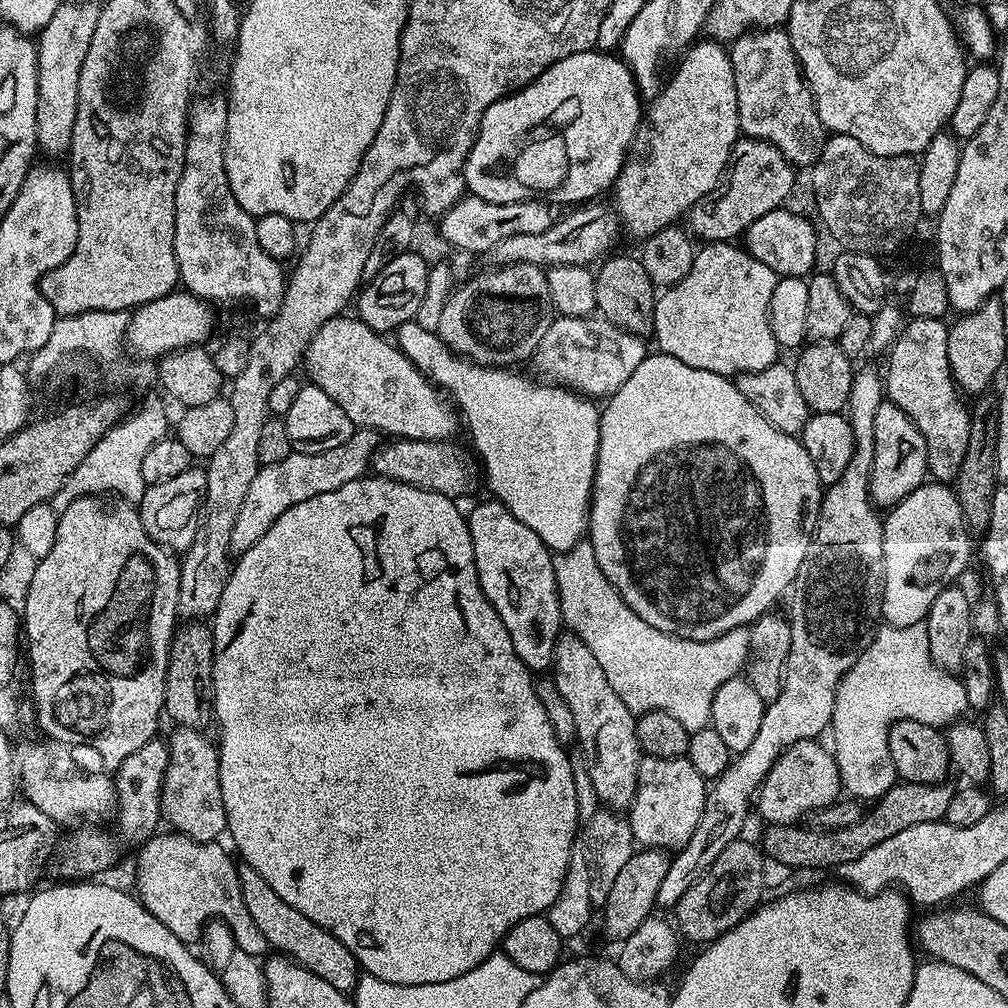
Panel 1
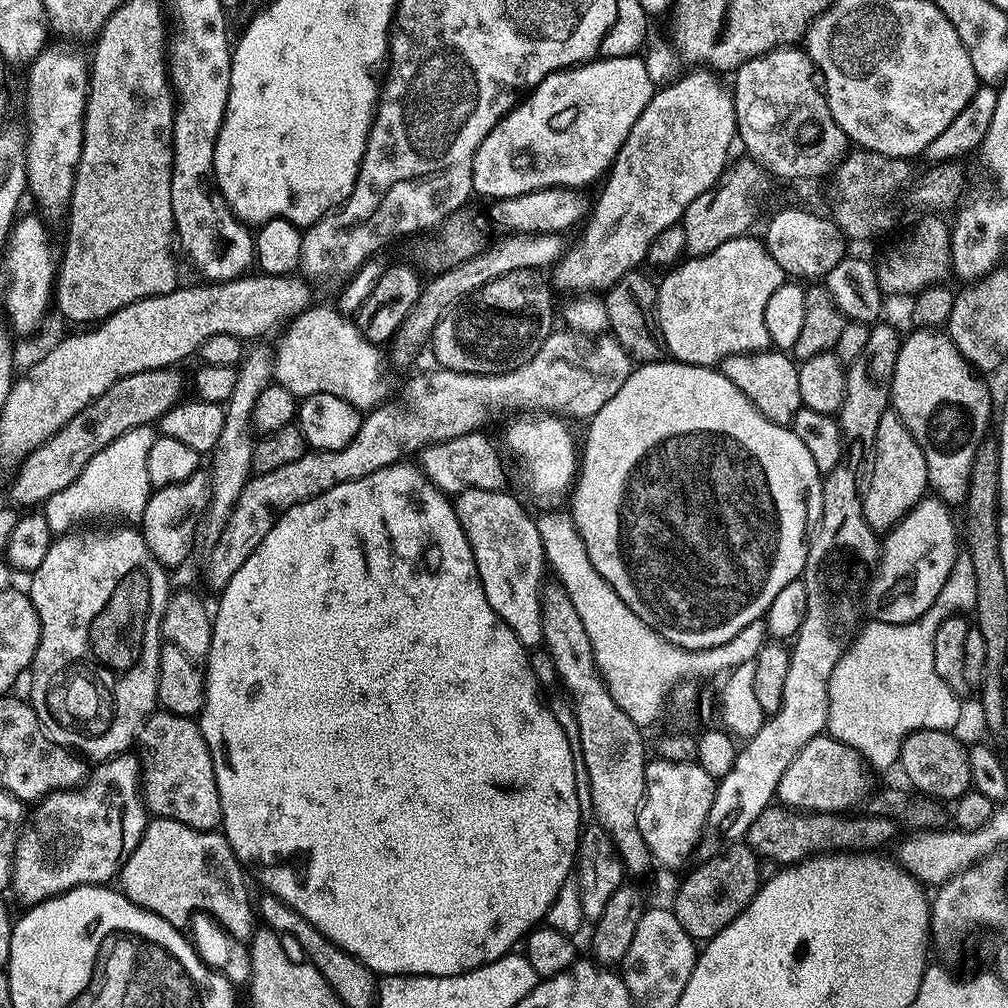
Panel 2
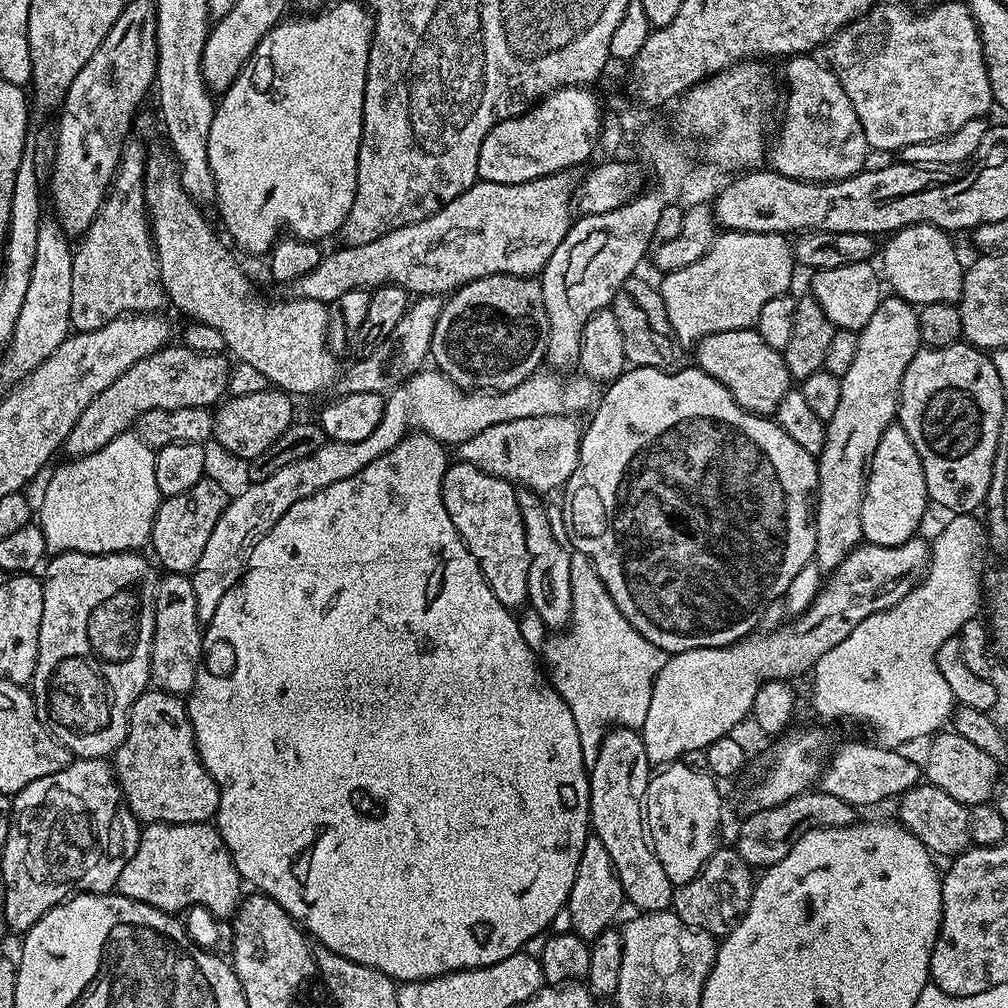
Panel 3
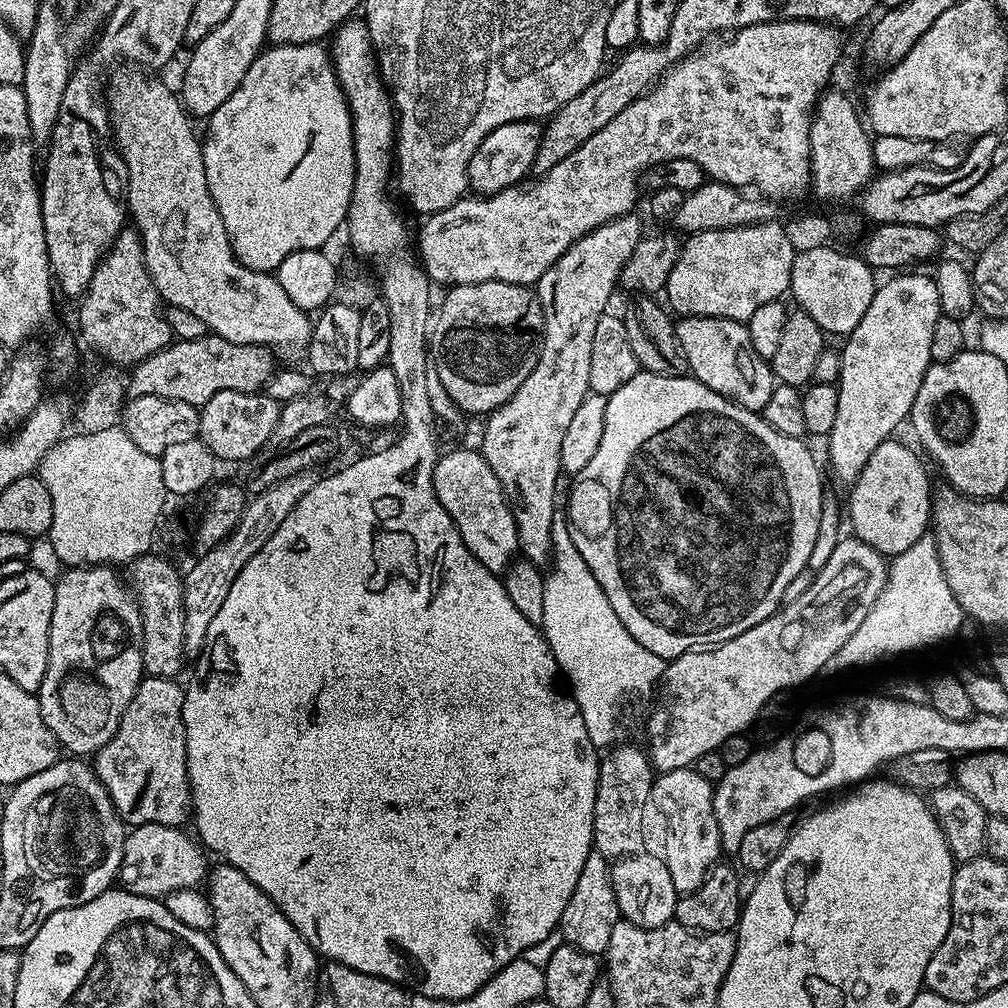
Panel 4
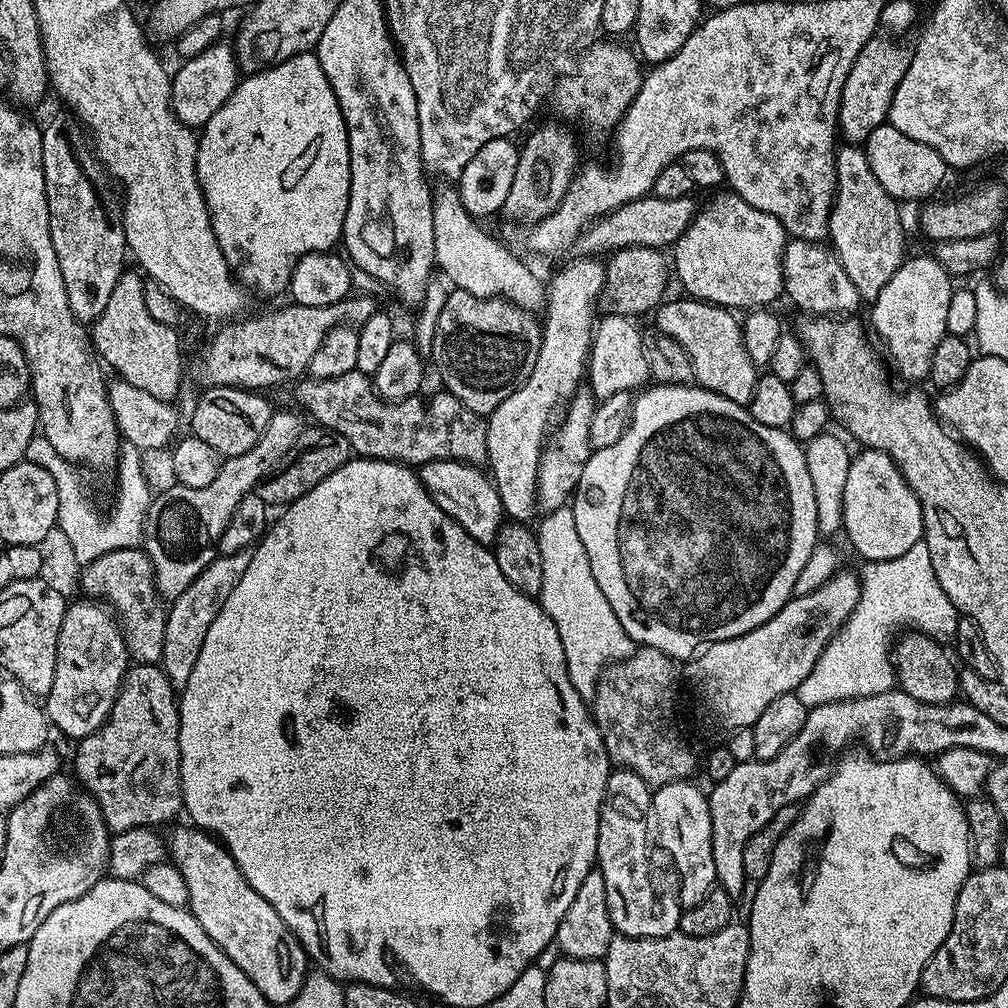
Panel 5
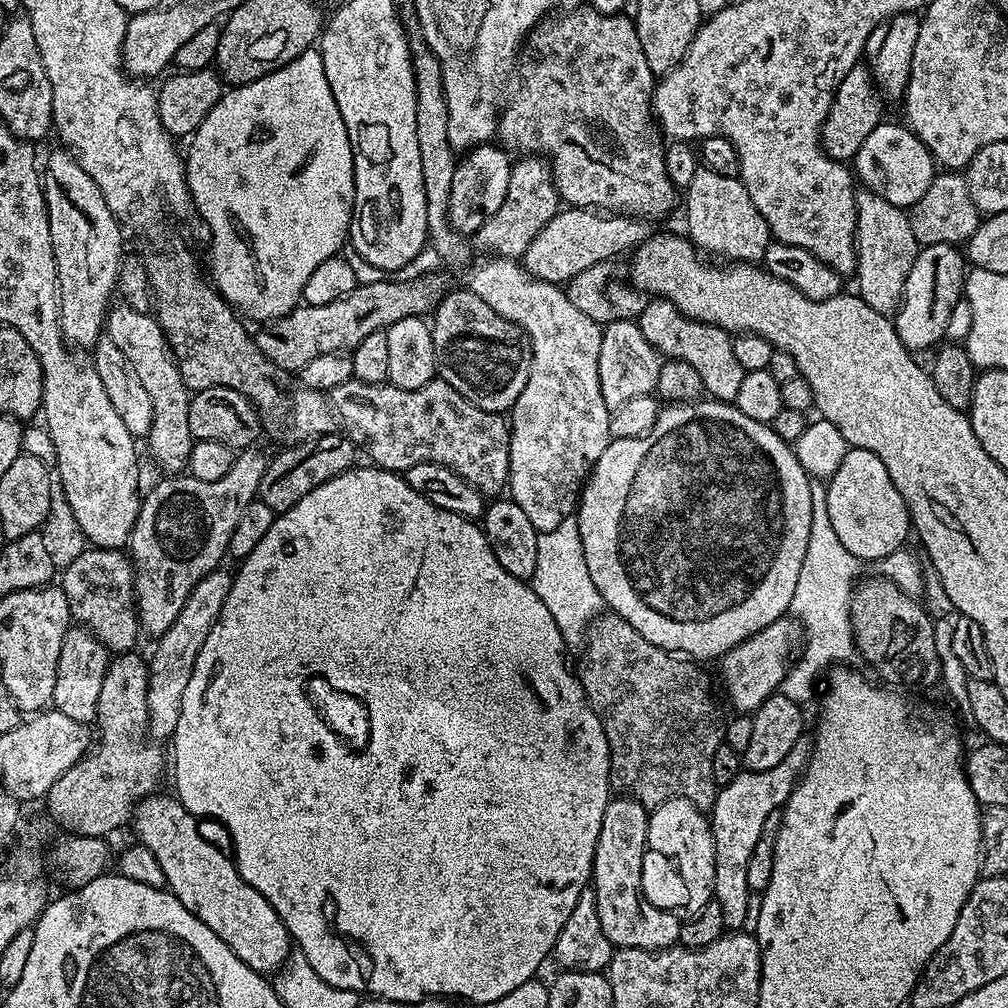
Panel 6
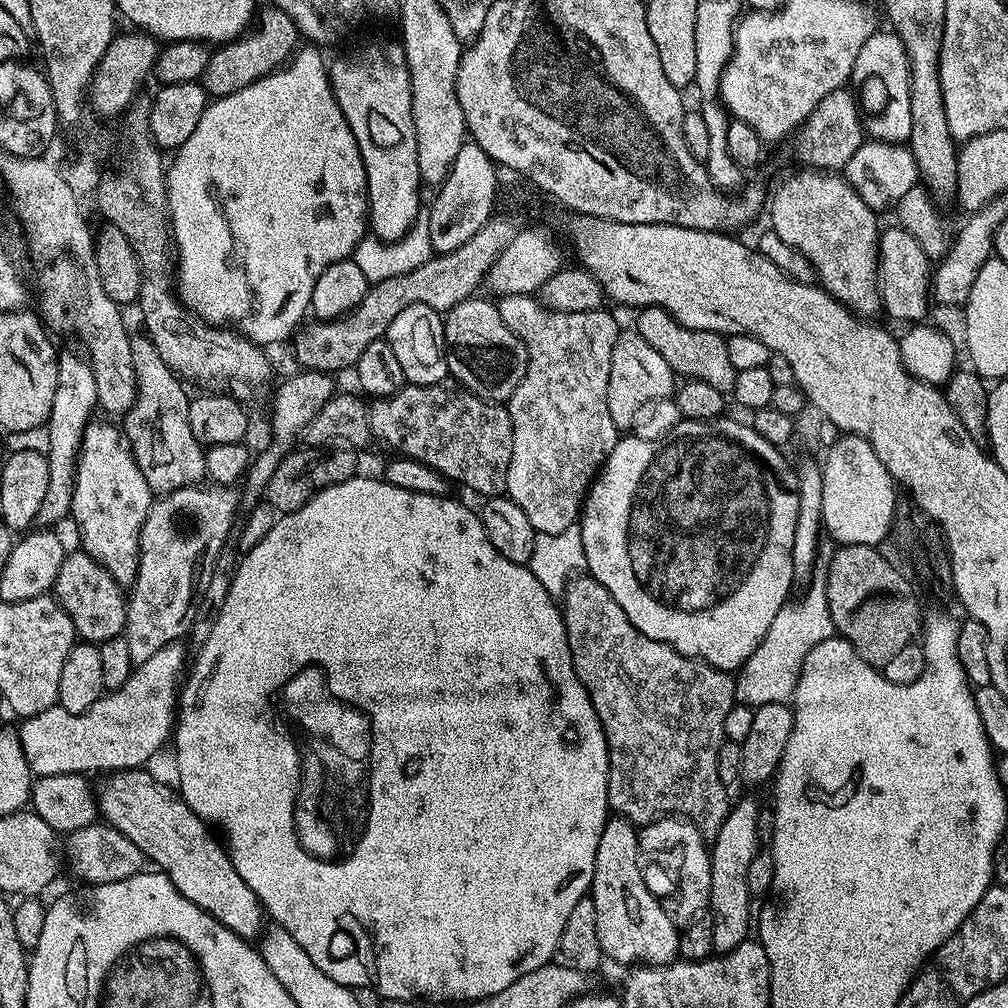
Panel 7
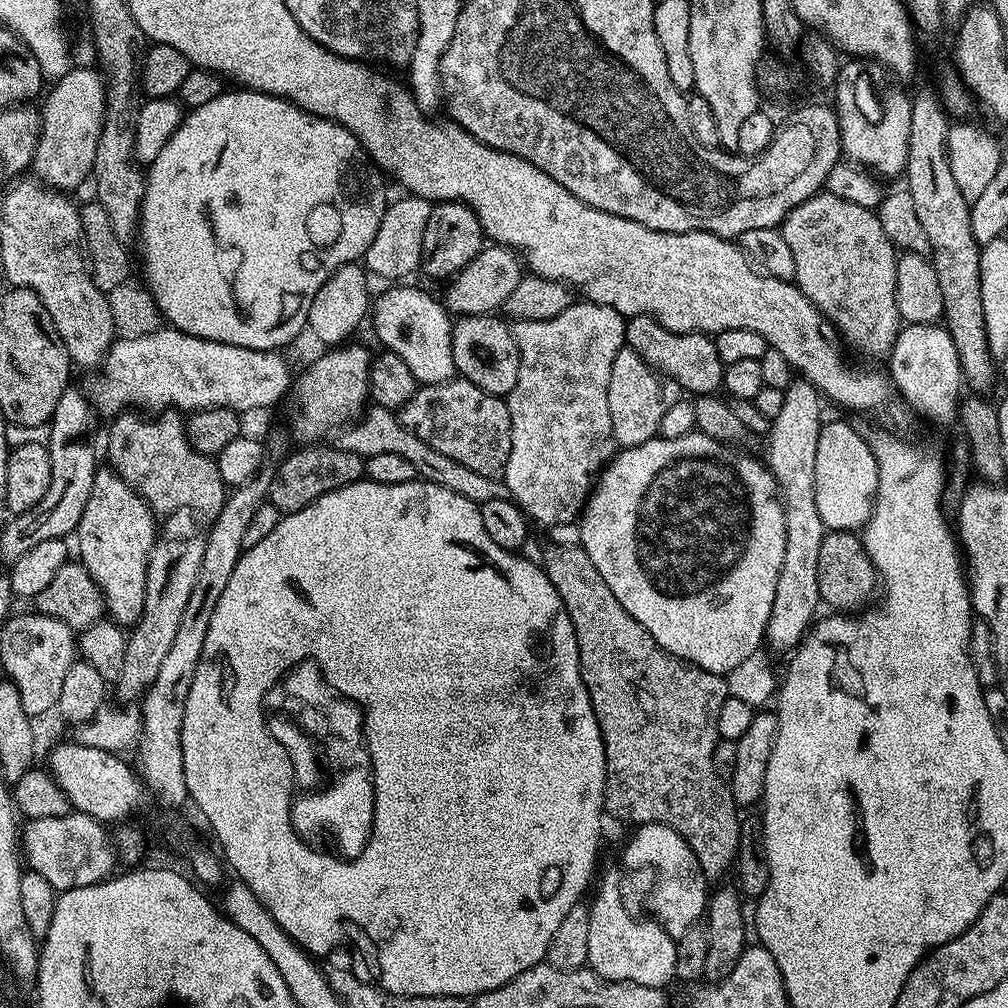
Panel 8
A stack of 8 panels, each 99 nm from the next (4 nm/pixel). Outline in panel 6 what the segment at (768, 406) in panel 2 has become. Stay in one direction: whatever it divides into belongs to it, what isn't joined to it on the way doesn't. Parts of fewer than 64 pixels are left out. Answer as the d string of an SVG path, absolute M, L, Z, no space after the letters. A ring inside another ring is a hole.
M663 298L649 299L638 317L638 323L642 338L646 338L646 342L650 342L650 346L654 346L661 357L690 362L690 366L702 374L704 391L711 399L735 401L745 373L734 354L732 336L725 328L690 318L680 312L674 302Z

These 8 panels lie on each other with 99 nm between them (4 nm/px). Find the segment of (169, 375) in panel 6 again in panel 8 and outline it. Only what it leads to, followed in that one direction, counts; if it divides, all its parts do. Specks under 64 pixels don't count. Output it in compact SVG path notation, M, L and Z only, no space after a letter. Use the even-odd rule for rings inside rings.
M125 410L111 421L107 463L112 471L144 499L153 513L160 515L161 512L161 517L187 510L197 517L215 518L226 499L226 486L222 474L218 474L215 459L190 446L186 420L179 411L161 411L153 415L156 416L153 420L144 416L147 415L136 410Z

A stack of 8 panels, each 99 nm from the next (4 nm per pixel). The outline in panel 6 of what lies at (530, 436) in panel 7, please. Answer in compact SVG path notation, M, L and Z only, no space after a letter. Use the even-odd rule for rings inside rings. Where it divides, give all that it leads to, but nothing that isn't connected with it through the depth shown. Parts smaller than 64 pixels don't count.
M484 258L472 272L467 287L494 314L502 314L514 322L527 335L532 344L532 373L510 409L510 474L507 491L510 499L522 506L522 511L534 522L537 532L554 530L567 516L577 511L580 493L592 474L592 468L602 458L602 450L613 439L608 429L610 409L602 398L602 386L598 378L598 354L602 351L604 328L594 322L570 302L567 291L561 285L542 282L534 278L515 259Z

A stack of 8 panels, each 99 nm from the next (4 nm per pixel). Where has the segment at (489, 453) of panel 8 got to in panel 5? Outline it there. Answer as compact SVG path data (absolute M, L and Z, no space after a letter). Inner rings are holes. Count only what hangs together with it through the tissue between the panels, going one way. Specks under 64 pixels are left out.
M358 371L325 380L304 378L296 386L296 400L301 404L299 407L309 417L312 415L317 425L342 434L342 438L350 442L357 457L393 460L396 464L409 466L435 460L487 465L487 419L462 406L462 402L458 402L458 398L454 398L447 390L439 390L425 400L420 394L405 400L384 400L376 395L373 381Z

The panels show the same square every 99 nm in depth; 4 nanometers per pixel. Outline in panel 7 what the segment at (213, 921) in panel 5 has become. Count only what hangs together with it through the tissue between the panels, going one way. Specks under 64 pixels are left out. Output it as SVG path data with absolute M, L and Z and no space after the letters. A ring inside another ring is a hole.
M148 770L114 772L105 780L108 781L98 788L98 812L106 823L126 834L145 858L151 863L153 860L153 865L174 882L182 898L190 898L194 906L206 910L234 934L255 941L266 921L260 901L234 870L225 845L208 833L209 825L190 810L179 791L155 780Z

